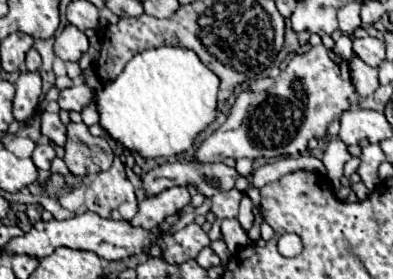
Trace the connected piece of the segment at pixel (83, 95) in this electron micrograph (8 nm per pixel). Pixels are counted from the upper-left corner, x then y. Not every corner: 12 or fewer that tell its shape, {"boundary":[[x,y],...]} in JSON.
{"boundary":[[86,84],[60,90],[62,110],[80,112],[90,100]]}

